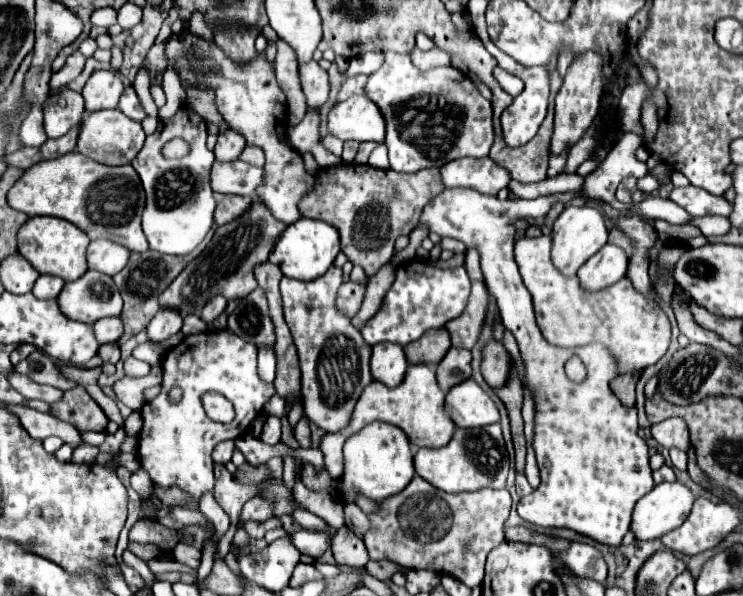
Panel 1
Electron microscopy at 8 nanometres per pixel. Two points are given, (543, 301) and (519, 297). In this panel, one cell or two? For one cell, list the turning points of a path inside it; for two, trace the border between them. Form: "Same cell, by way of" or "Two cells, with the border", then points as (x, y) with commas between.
Two cells, with the border (515, 243), (515, 261), (524, 286), (532, 295), (536, 322), (544, 338), (554, 346), (571, 349)

